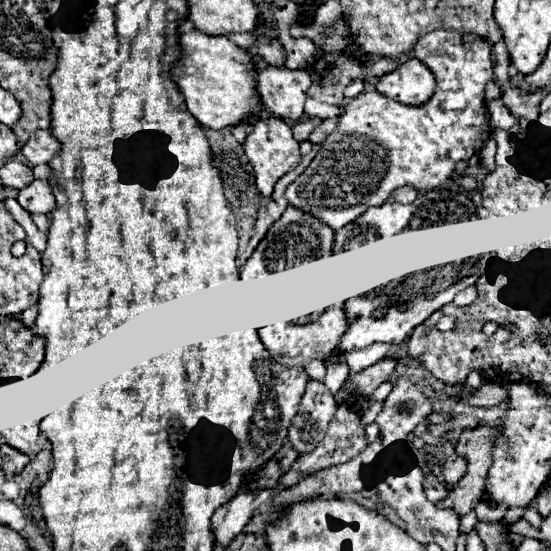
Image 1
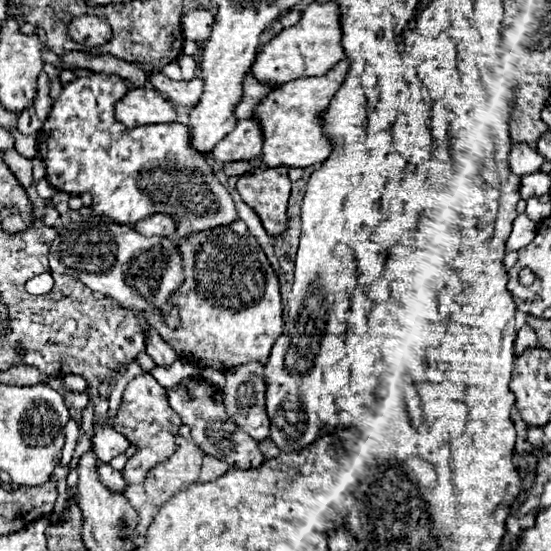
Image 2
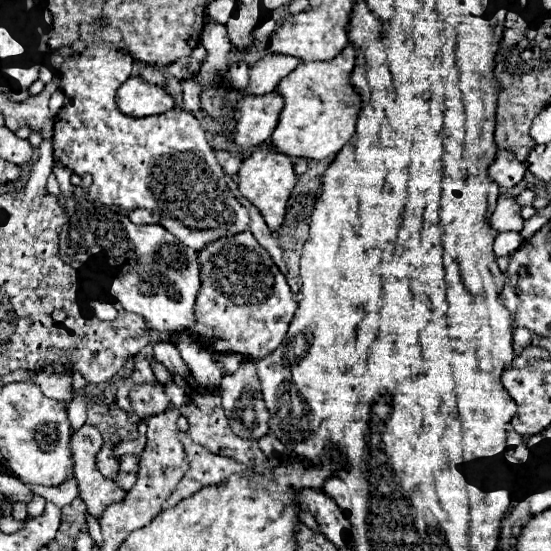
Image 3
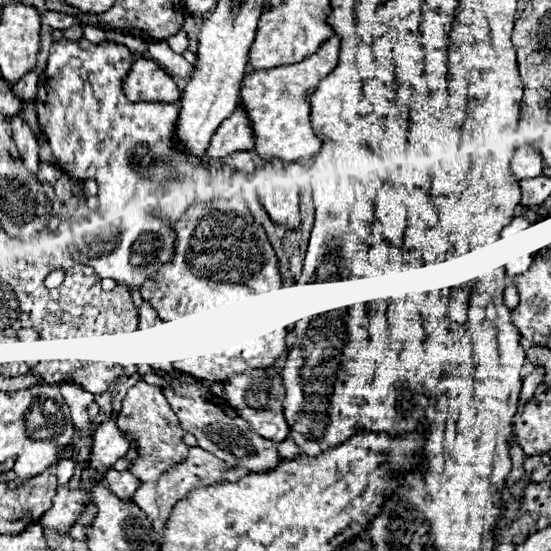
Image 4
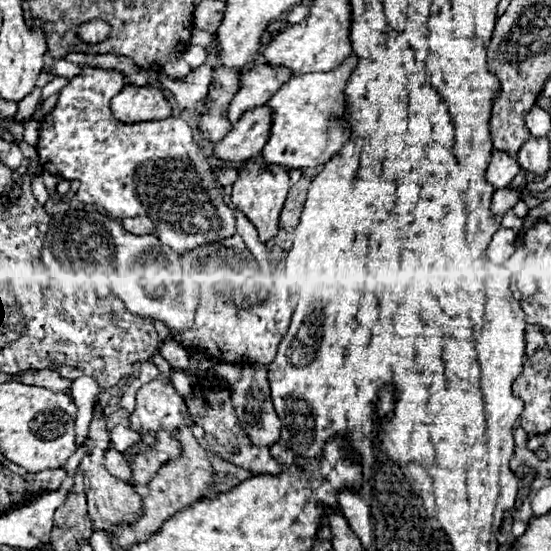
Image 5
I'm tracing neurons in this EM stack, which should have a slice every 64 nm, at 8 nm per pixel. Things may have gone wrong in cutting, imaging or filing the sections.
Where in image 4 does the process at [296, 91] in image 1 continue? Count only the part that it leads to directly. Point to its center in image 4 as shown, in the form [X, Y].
[232, 136]

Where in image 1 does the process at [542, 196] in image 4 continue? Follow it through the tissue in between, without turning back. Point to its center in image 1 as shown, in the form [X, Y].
[37, 197]

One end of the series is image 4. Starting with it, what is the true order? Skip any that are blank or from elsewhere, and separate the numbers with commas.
4, 2, 5, 3, 1

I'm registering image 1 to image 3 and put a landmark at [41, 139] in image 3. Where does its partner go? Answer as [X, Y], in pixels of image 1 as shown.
[505, 126]

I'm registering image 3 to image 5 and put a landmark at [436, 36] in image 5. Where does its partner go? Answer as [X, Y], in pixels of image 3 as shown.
[442, 37]

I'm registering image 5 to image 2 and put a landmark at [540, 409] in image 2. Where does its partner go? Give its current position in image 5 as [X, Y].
[542, 420]

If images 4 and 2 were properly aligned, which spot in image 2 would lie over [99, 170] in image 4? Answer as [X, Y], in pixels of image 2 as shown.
[96, 188]

